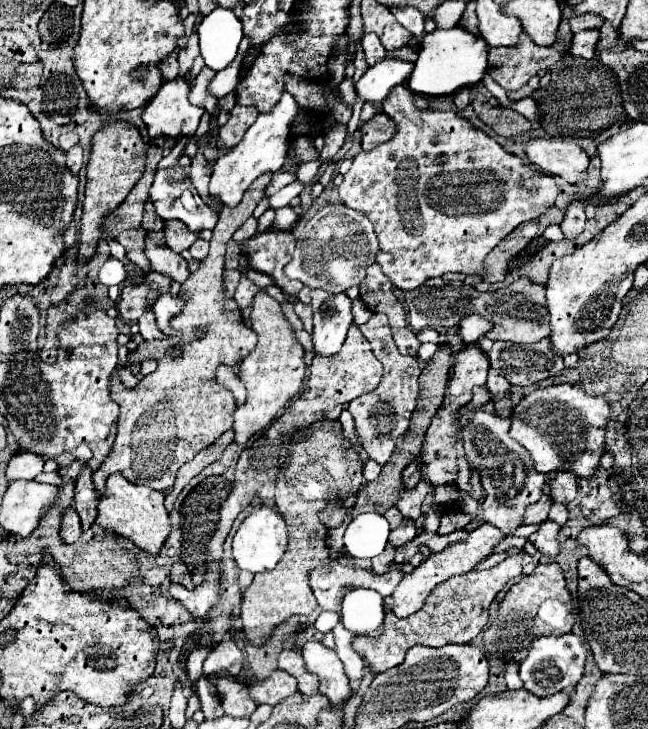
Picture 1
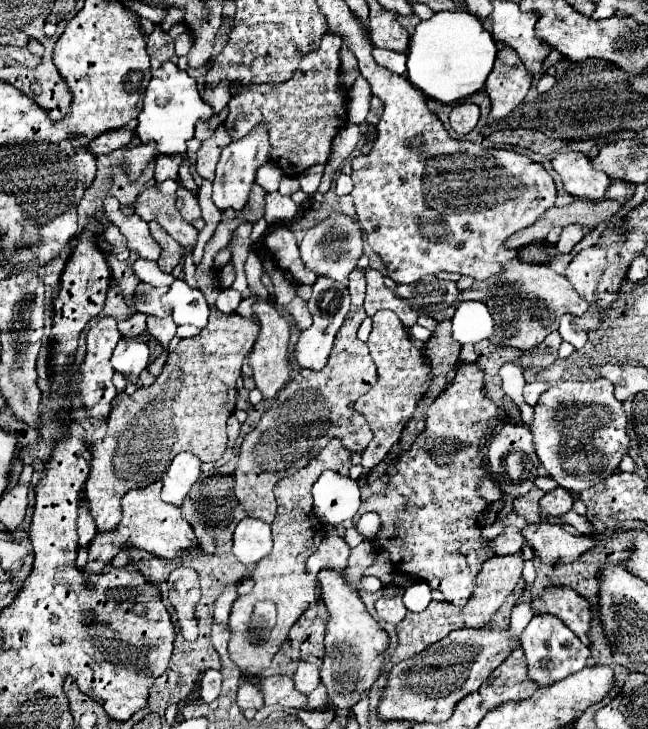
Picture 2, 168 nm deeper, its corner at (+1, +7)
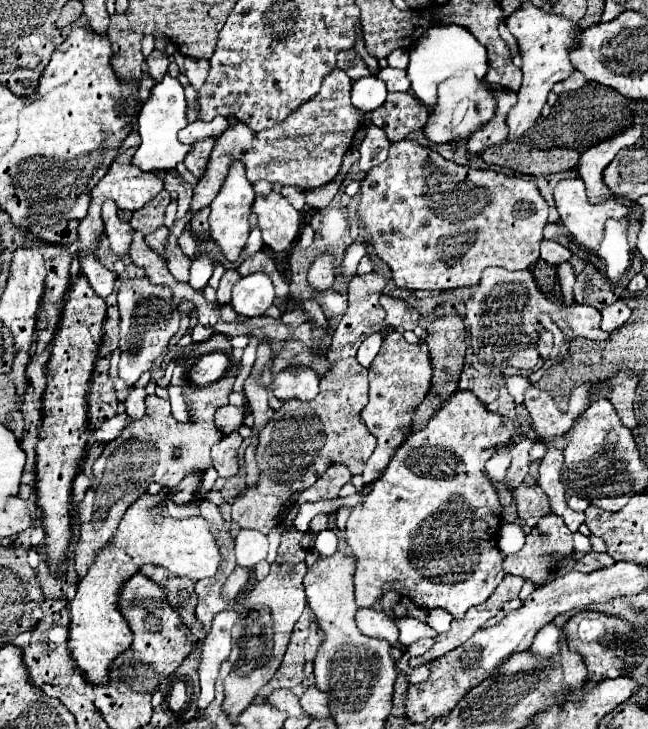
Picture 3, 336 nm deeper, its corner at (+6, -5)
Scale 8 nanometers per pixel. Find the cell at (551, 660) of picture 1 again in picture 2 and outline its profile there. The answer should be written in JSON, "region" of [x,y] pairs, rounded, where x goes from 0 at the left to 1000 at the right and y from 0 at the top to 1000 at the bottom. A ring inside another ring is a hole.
{"region":[[[827,842],[812,864],[802,872],[806,889],[815,905],[815,927],[830,941],[849,941],[904,914],[904,903],[910,900],[910,889],[892,878],[892,872],[858,845],[852,842]]]}

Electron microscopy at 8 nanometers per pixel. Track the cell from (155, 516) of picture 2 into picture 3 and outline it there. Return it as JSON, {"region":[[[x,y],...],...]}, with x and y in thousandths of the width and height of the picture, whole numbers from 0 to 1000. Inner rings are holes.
{"region":[[[221,678],[202,691],[174,735],[168,749],[162,749],[147,774],[140,774],[131,793],[122,798],[119,818],[106,826],[106,892],[119,916],[134,927],[140,938],[165,936],[168,908],[199,889],[205,872],[181,840],[181,812],[196,790],[205,790],[221,774],[239,774],[258,779],[270,790],[285,790],[295,796],[323,793],[335,785],[341,771],[338,752],[323,727],[319,713],[310,708],[295,711],[264,711],[255,700],[255,689],[248,678]]]}

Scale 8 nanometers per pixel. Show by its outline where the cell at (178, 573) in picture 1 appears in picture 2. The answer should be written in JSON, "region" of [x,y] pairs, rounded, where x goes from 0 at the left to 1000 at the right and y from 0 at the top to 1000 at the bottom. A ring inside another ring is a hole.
{"region":[[[275,776],[272,782],[265,782],[259,793],[259,820],[275,840],[275,853],[296,850],[299,834],[309,823],[306,785],[284,776]]]}

